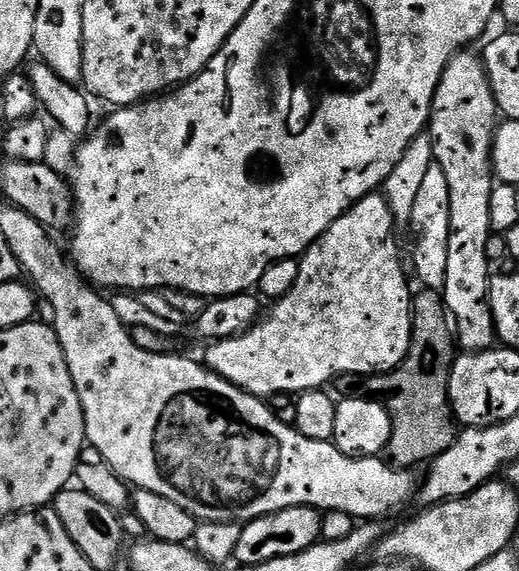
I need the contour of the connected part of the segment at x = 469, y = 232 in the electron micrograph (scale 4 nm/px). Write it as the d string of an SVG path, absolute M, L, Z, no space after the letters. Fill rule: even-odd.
M460 50L449 66L445 66L435 91L429 135L435 147L435 162L440 164L449 182L451 233L448 273L445 274L441 295L453 321L458 347L468 352L486 352L497 344L491 303L487 301L487 243L493 239L491 147L495 141L496 127L497 109L483 61L476 53L474 56L471 50Z

